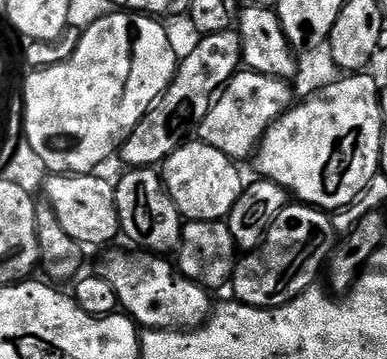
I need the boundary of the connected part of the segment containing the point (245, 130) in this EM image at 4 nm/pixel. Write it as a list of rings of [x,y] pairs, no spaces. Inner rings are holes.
[[[241,69],[216,96],[210,113],[198,125],[199,142],[218,149],[218,153],[226,153],[226,157],[237,161],[251,160],[256,148],[273,123],[293,106],[292,91],[287,82],[263,75],[257,71]]]

